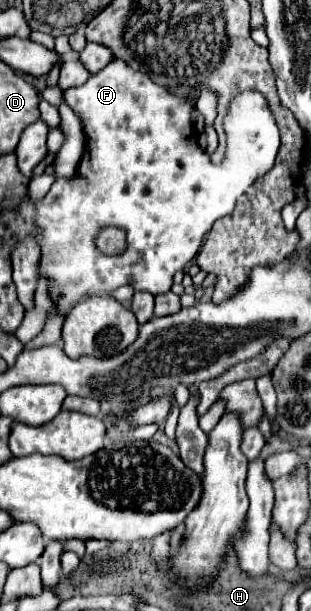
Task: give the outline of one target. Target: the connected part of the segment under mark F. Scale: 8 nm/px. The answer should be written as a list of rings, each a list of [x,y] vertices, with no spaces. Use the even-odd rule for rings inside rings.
[[[121,60],[107,64],[83,86],[69,88],[63,98],[83,122],[89,158],[85,160],[83,152],[77,172],[67,178],[57,178],[47,196],[37,204],[37,224],[41,226],[39,278],[47,280],[47,296],[53,302],[49,316],[57,312],[65,316],[81,298],[111,294],[123,284],[131,284],[135,290],[145,290],[149,294],[169,292],[173,274],[195,258],[213,222],[229,214],[235,208],[235,200],[245,194],[257,178],[271,170],[281,144],[277,122],[263,94],[257,94],[257,90],[243,90],[229,102],[223,120],[227,134],[225,158],[221,166],[211,164],[209,154],[197,144],[197,132],[191,124],[193,104],[187,104],[185,96],[165,92],[165,88]],[[105,226],[115,226],[125,232],[127,248],[123,254],[107,256],[97,250],[95,238]]]

